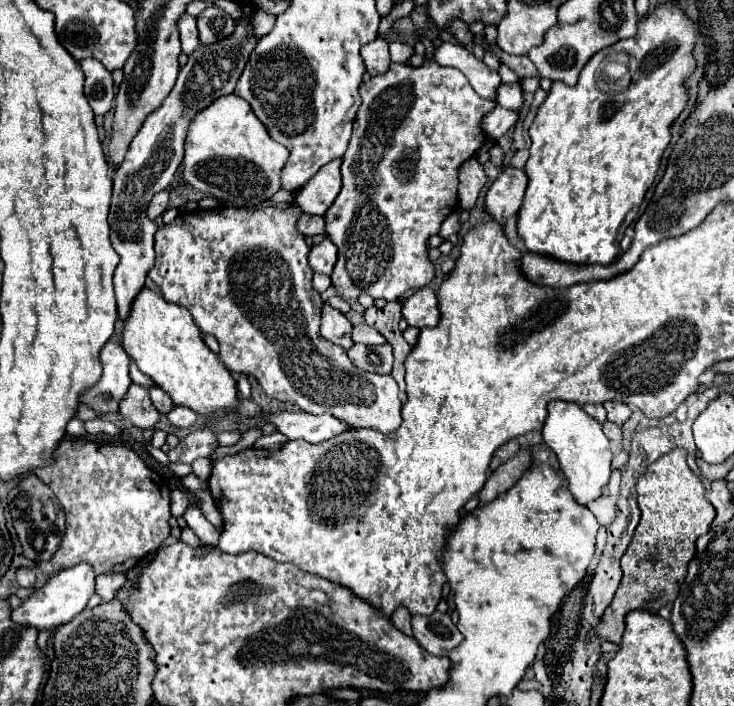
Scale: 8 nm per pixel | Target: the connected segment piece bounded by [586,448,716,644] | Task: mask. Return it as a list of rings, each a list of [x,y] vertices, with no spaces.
[[[674,448],[650,464],[644,476],[636,482],[636,492],[642,518],[622,556],[624,578],[600,622],[590,628],[586,636],[588,640],[598,636],[612,644],[620,644],[628,612],[648,610],[656,614],[662,606],[670,606],[678,598],[688,564],[694,558],[694,542],[708,532],[716,516],[714,506],[706,498],[704,484],[686,464],[686,452],[682,448]]]

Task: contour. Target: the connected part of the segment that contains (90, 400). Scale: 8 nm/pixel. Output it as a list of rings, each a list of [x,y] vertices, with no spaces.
[[[116,338],[108,340],[100,352],[104,372],[102,378],[84,392],[84,398],[80,398],[80,404],[88,404],[98,412],[104,414],[116,414],[118,412],[118,402],[122,396],[128,392],[132,378],[128,372],[130,358],[120,346]]]

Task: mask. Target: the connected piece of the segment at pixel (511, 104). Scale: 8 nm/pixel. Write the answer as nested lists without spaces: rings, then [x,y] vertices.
[[[520,81],[514,84],[501,84],[498,87],[498,96],[496,96],[498,104],[508,108],[508,110],[514,110],[514,112],[520,112],[522,108],[523,89],[520,85]]]

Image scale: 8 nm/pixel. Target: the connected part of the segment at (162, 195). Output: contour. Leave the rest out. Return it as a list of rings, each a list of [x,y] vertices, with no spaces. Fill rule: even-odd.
[[[162,190],[162,192],[158,192],[158,194],[152,198],[152,202],[150,202],[150,206],[148,206],[148,216],[150,216],[152,220],[156,220],[158,216],[164,214],[166,206],[168,206],[168,190]]]

